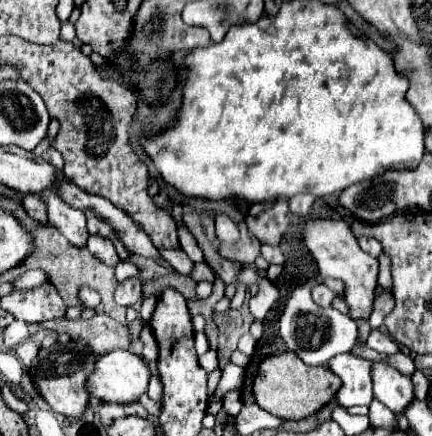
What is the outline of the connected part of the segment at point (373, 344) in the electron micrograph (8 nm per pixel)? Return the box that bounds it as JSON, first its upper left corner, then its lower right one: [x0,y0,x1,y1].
[365,329,399,355]

